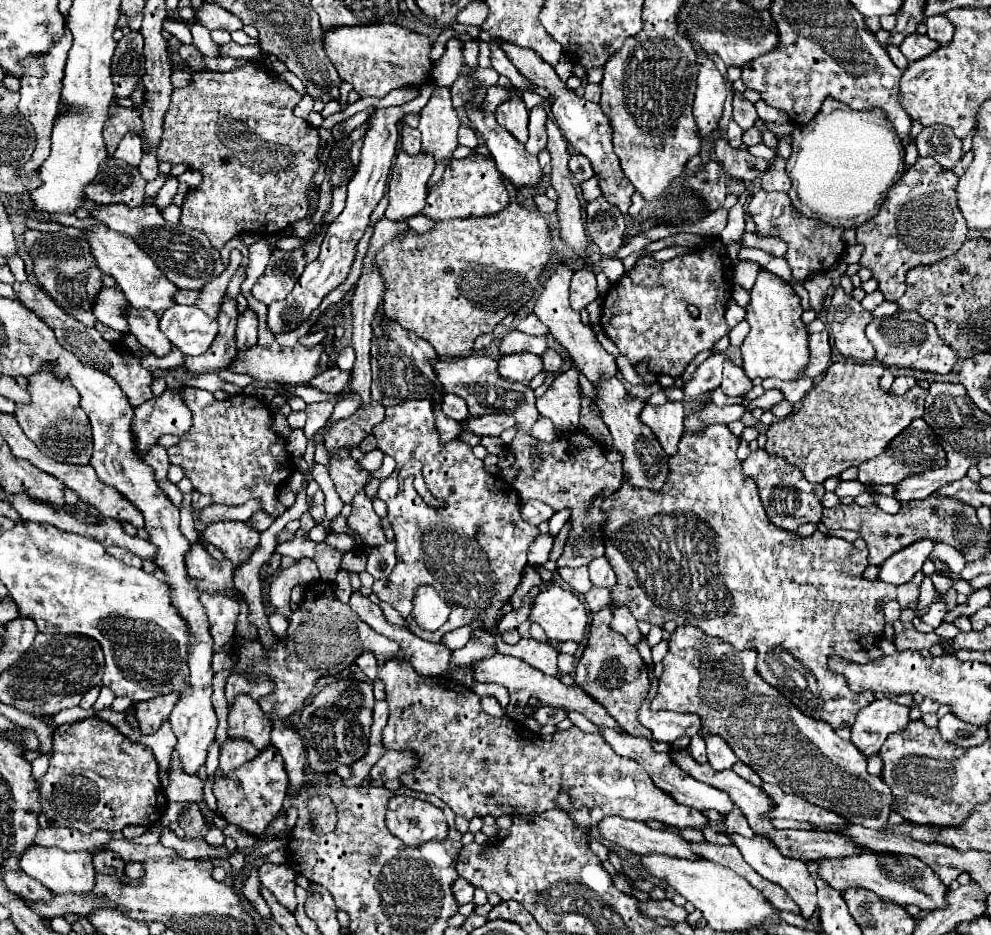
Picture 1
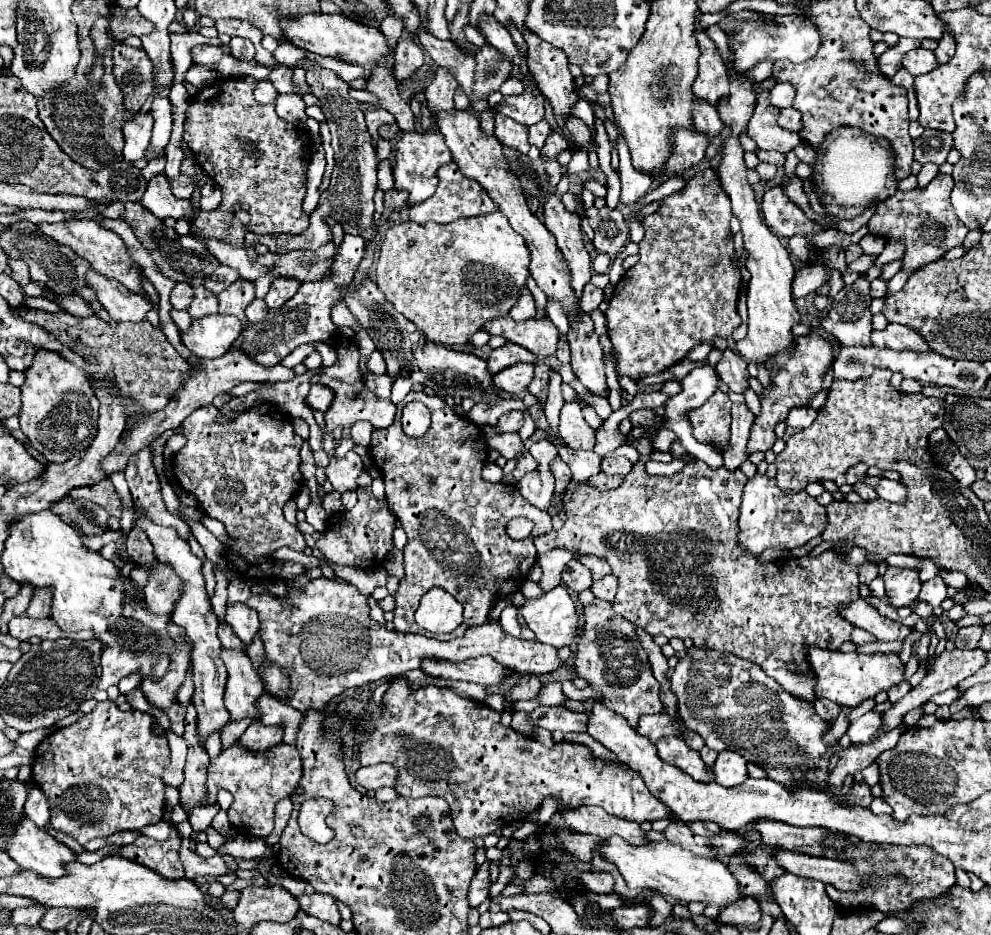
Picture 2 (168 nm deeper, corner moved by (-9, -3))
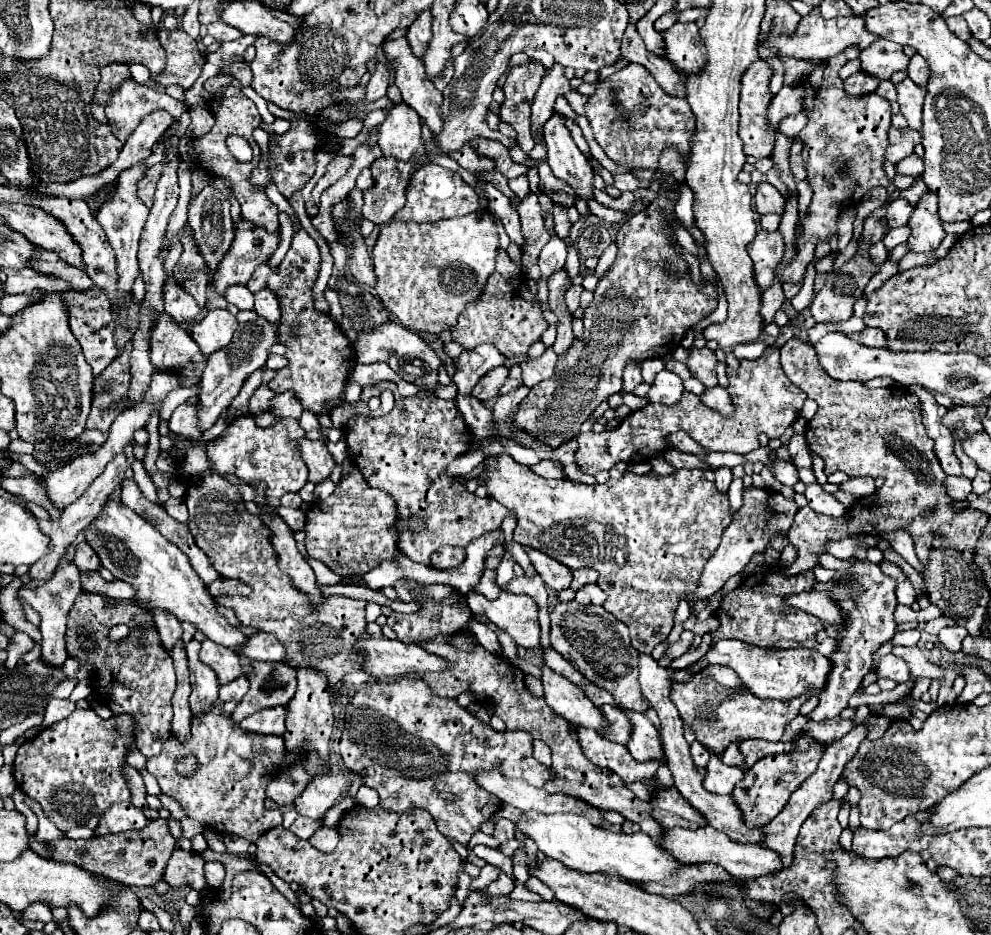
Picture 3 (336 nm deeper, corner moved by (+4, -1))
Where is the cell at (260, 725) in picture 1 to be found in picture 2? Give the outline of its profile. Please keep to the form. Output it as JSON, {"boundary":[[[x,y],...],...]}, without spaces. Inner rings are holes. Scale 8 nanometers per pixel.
{"boundary":[[[222,649],[222,661],[228,669],[228,683],[224,693],[226,709],[232,721],[252,719],[258,721],[258,699],[264,693],[262,681],[254,673],[254,667],[244,651]]]}

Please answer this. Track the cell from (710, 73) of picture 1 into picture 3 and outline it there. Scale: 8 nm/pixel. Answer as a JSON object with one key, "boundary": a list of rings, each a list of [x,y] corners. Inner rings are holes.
{"boundary":[[[675,23],[661,35],[665,39],[669,61],[673,61],[681,71],[691,75],[705,67],[707,49],[699,37],[695,23]]]}

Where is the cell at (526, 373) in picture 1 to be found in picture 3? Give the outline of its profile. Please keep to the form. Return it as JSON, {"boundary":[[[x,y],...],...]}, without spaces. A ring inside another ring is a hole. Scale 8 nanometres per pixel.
{"boundary":[[[497,367],[497,369],[491,369],[489,373],[485,373],[485,377],[481,377],[481,381],[477,381],[477,385],[473,387],[473,397],[477,397],[483,403],[497,397],[499,387],[507,379],[507,373],[509,373],[507,367]]]}

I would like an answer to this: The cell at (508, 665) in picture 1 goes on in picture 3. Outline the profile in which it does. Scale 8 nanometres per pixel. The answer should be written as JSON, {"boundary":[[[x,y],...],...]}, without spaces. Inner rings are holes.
{"boundary":[[[367,623],[365,637],[361,637],[361,645],[357,647],[361,653],[365,653],[365,665],[361,669],[373,677],[403,677],[405,673],[415,675],[419,671],[441,671],[449,669],[449,663],[437,655],[431,655],[423,651],[419,645],[405,645],[403,641],[391,641],[381,633],[381,627],[377,623]]]}

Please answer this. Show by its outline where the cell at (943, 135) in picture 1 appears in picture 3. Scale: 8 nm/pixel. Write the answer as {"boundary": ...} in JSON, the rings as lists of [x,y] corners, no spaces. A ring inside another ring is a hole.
{"boundary":[[[889,129],[889,149],[885,149],[885,159],[891,163],[899,163],[907,155],[913,153],[913,147],[921,143],[921,133],[915,129]]]}

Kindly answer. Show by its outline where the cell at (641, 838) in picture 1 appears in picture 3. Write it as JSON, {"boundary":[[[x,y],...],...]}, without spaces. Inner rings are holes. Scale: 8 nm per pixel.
{"boundary":[[[481,769],[481,773],[477,773],[475,777],[477,785],[481,785],[481,789],[497,795],[503,803],[517,807],[521,811],[541,811],[541,813],[585,813],[587,819],[593,825],[601,825],[603,817],[601,813],[591,807],[591,805],[583,805],[583,803],[565,803],[565,801],[573,798],[563,793],[548,793],[543,788],[536,788],[529,785],[527,781],[513,781],[503,777],[501,773],[497,773],[495,769]]]}

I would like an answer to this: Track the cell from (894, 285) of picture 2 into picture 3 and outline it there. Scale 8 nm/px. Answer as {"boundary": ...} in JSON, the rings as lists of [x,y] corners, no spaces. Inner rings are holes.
{"boundary":[[[909,251],[899,261],[899,271],[911,269],[911,267],[919,267],[919,265],[931,265],[931,263],[935,263],[935,253],[915,253],[915,251]]]}

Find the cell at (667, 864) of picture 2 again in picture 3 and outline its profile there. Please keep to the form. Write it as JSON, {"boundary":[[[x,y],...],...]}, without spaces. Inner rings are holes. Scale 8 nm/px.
{"boundary":[[[527,811],[523,817],[515,823],[517,829],[533,839],[541,853],[545,853],[551,859],[561,861],[569,869],[577,869],[583,873],[609,873],[617,875],[625,881],[661,881],[669,875],[675,875],[681,863],[673,859],[667,851],[663,851],[655,839],[651,839],[645,833],[633,833],[633,835],[619,835],[605,831],[601,827],[595,827],[589,823],[587,817],[575,815],[575,813],[533,813]]]}

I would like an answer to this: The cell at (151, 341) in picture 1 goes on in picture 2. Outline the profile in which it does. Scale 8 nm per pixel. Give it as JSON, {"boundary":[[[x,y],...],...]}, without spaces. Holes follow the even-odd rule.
{"boundary":[[[88,271],[86,281],[98,293],[98,301],[110,313],[110,319],[118,323],[146,321],[146,311],[150,311],[150,303],[146,303],[146,299],[142,299],[140,295],[128,291],[126,287],[122,287],[122,283],[114,279],[98,275],[96,271]]]}

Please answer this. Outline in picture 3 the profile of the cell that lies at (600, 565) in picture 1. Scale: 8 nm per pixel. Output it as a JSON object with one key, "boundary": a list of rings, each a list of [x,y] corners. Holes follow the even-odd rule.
{"boundary":[[[595,583],[595,585],[585,585],[577,591],[577,597],[575,601],[579,605],[603,605],[607,599],[607,595],[603,593],[603,589]]]}

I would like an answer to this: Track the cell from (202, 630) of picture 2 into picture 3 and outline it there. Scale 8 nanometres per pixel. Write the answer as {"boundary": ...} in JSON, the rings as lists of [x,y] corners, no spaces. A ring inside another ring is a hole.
{"boundary":[[[199,641],[185,643],[185,651],[187,651],[187,659],[189,659],[189,671],[191,671],[191,687],[193,687],[191,697],[189,697],[193,713],[209,709],[209,705],[219,699],[219,693],[217,693],[219,681],[217,681],[215,673],[205,663],[201,663],[199,649],[201,649]]]}

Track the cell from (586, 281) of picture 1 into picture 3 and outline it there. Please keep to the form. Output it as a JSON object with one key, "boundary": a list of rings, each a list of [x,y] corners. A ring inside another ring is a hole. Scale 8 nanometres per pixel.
{"boundary":[[[573,285],[573,287],[569,287],[569,291],[565,293],[565,305],[567,305],[567,309],[569,309],[571,315],[573,315],[573,313],[577,311],[577,307],[579,307],[579,295],[581,295],[581,291],[583,291],[581,285]]]}

